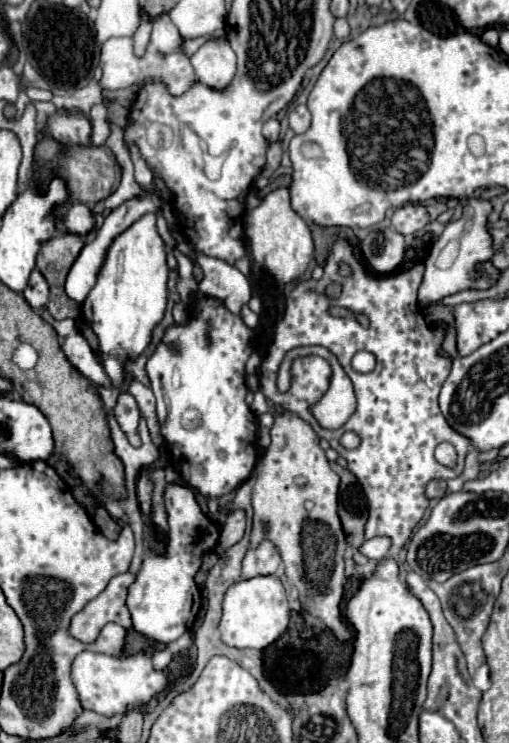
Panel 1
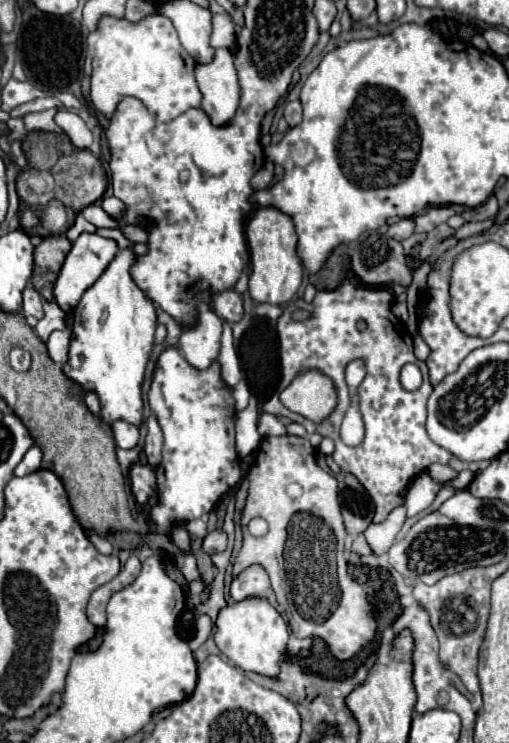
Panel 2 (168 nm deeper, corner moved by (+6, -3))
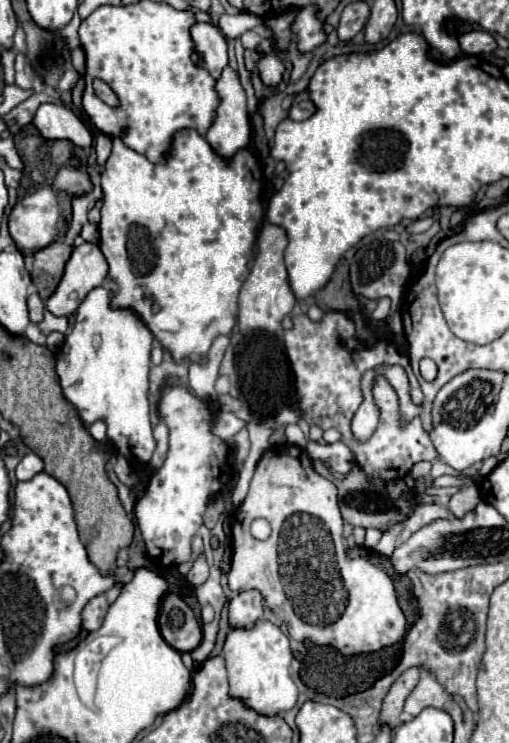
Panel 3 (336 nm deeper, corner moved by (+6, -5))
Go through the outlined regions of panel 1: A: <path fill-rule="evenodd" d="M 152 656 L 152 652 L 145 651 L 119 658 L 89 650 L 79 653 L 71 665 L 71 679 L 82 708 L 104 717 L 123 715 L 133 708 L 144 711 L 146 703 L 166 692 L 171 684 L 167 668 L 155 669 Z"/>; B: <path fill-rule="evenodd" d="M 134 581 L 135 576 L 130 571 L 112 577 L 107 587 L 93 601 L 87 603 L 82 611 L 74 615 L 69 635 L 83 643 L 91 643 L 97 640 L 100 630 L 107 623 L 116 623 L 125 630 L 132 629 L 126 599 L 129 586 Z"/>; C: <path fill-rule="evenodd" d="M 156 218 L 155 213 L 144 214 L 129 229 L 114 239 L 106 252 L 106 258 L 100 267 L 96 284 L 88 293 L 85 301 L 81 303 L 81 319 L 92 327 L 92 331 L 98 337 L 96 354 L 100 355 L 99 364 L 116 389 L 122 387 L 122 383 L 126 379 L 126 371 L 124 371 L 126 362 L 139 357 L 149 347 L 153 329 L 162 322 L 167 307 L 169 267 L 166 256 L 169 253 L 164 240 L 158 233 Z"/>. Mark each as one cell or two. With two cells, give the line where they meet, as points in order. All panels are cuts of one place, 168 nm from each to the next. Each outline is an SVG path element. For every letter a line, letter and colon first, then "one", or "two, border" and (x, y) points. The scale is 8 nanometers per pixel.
A: one
B: one
C: one

